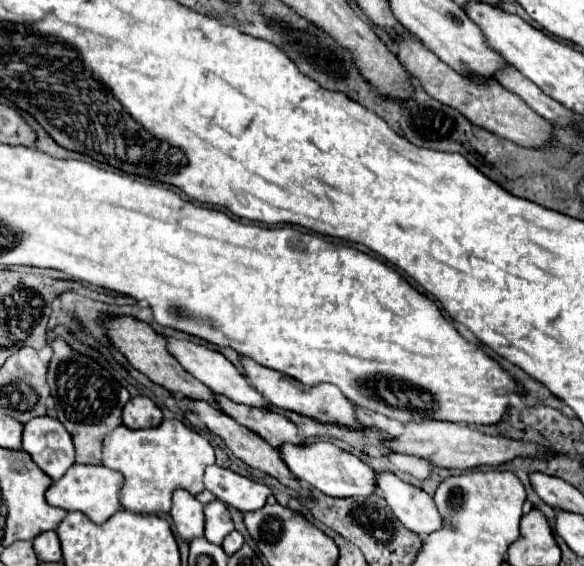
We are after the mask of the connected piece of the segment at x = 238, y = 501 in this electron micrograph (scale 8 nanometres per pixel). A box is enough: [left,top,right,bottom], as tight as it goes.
[204,466,272,512]

